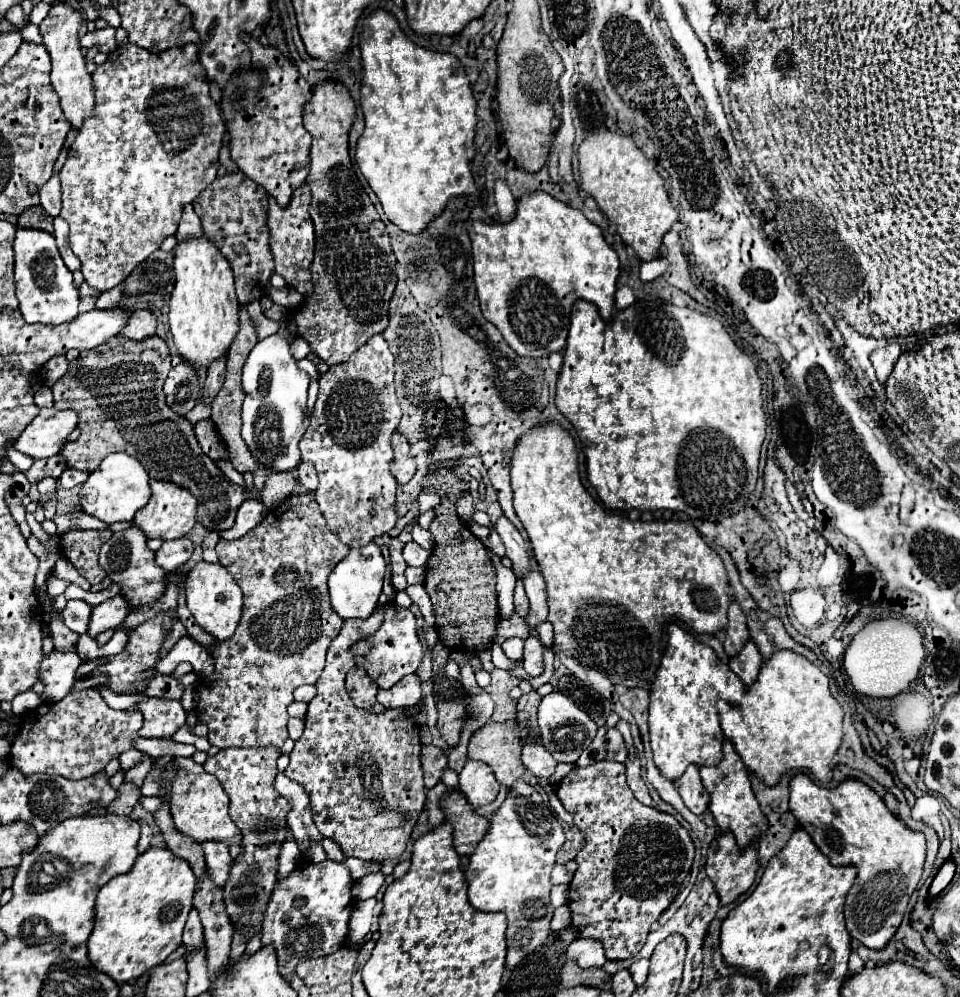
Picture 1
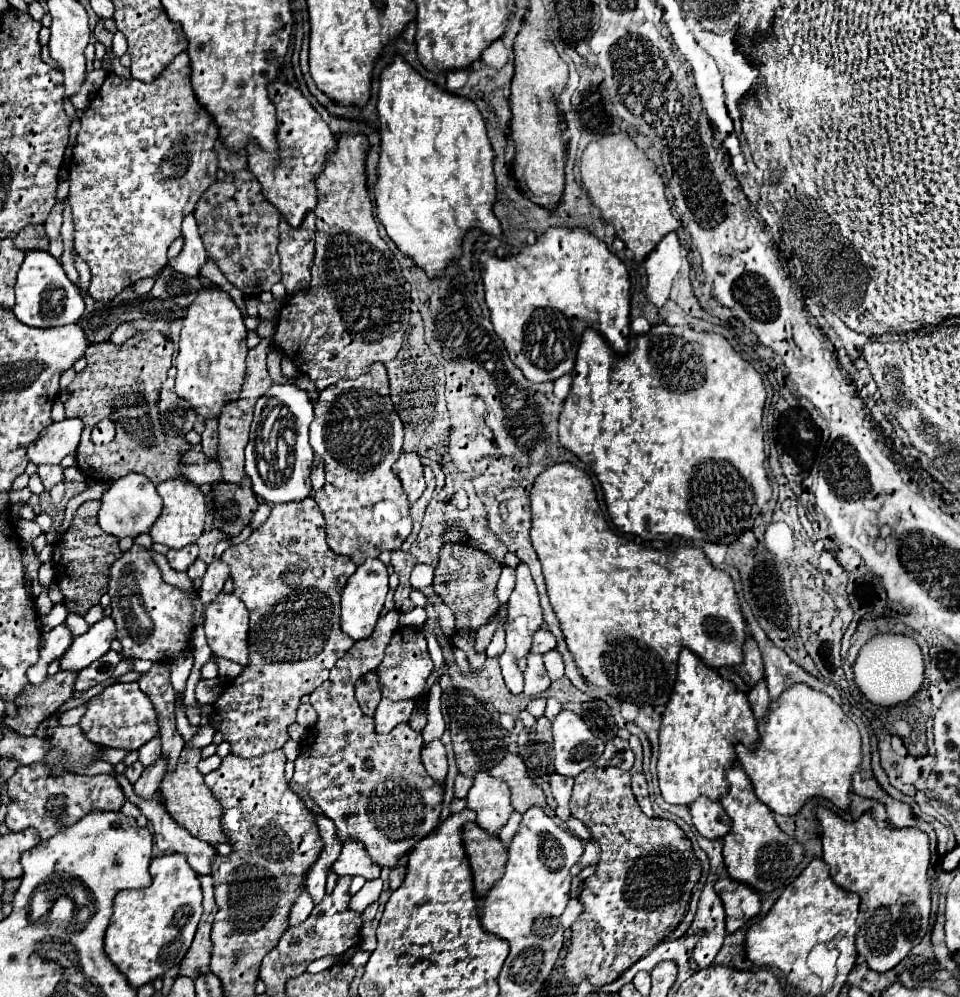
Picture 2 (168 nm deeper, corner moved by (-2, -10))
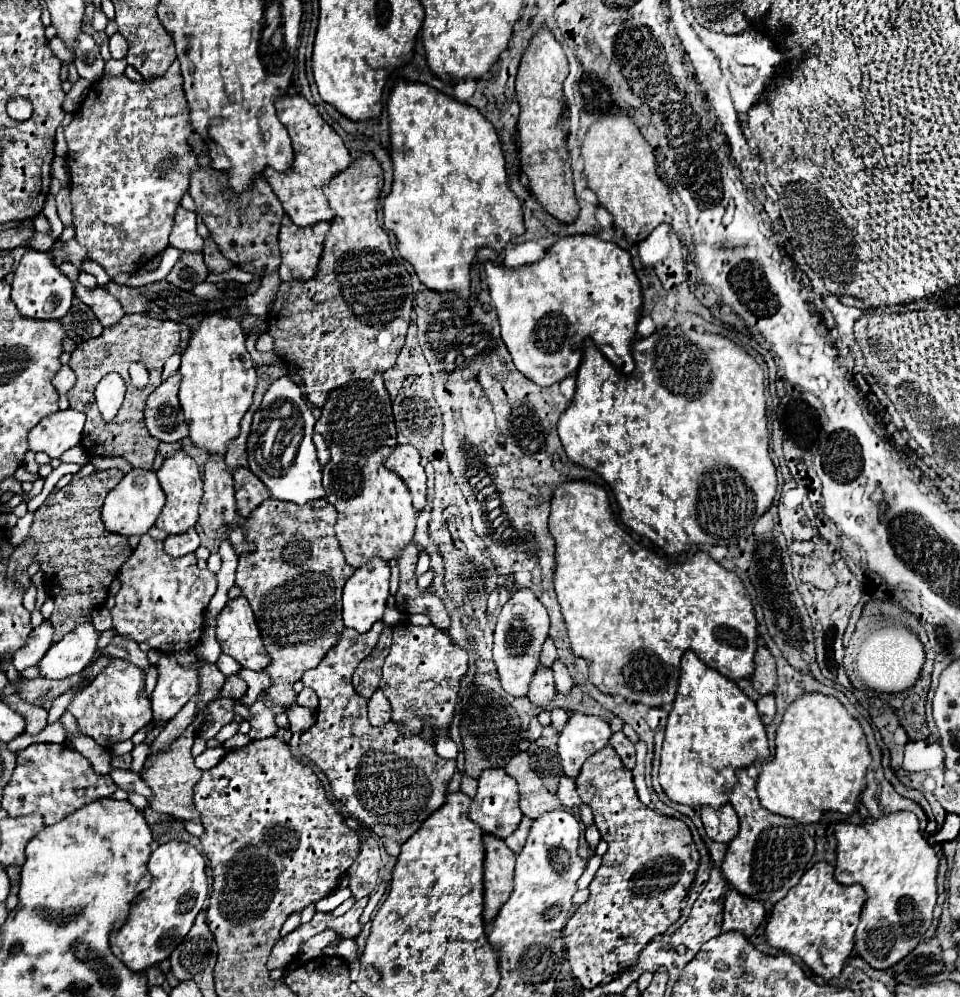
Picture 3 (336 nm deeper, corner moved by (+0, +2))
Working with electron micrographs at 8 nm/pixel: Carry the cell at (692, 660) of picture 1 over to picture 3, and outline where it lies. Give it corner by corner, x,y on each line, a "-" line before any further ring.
686,652
682,656
682,668
680,668
680,680
678,680
678,692
672,704
672,710
668,714
666,724
666,736
662,744
662,762
660,762
660,786
666,792
666,796
672,802
688,804
692,808
696,806
722,806
730,800
730,790
736,784
734,770
746,768
754,764
758,758
768,758
768,740
766,730
760,720
760,714
756,712
756,704
738,688
738,684
720,672
708,668
694,652

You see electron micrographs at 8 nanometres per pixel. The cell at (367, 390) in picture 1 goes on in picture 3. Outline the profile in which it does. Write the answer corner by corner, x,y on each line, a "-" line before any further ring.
378,372
372,380
334,388
322,406
314,430
326,438
330,450
330,460
322,468
322,484
326,502
338,512
334,530
346,562
358,568
374,554
384,560
396,558
402,546
412,542
416,512
402,478
384,466
386,458
396,448
396,426
382,374

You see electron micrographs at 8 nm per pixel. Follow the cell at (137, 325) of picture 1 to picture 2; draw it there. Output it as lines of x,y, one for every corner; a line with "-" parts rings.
124,322
124,324
120,324
114,332
112,332
112,336
110,336
110,340
114,342
114,344
124,344
128,338
132,338
136,334
136,330
132,328
132,324
128,324
128,322

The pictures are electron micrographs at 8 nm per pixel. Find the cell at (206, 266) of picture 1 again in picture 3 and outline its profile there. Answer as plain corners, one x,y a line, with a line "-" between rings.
210,312
192,330
188,346
182,354
180,406
184,410
192,442
206,448
206,452
226,452
226,444
238,436
240,420
252,404
256,368
244,342
246,334
238,318

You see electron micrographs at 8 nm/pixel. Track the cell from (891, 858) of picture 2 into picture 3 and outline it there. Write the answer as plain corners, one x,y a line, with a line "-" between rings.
910,812
888,814
872,824
838,824
836,836
836,878
842,884
860,884
866,890
866,904
860,914
860,924
856,930
856,952
872,968
886,970
900,962
914,946
922,940
922,934
932,924
932,910
936,904
936,876
938,876
938,856
934,854
928,840
920,834
918,818

